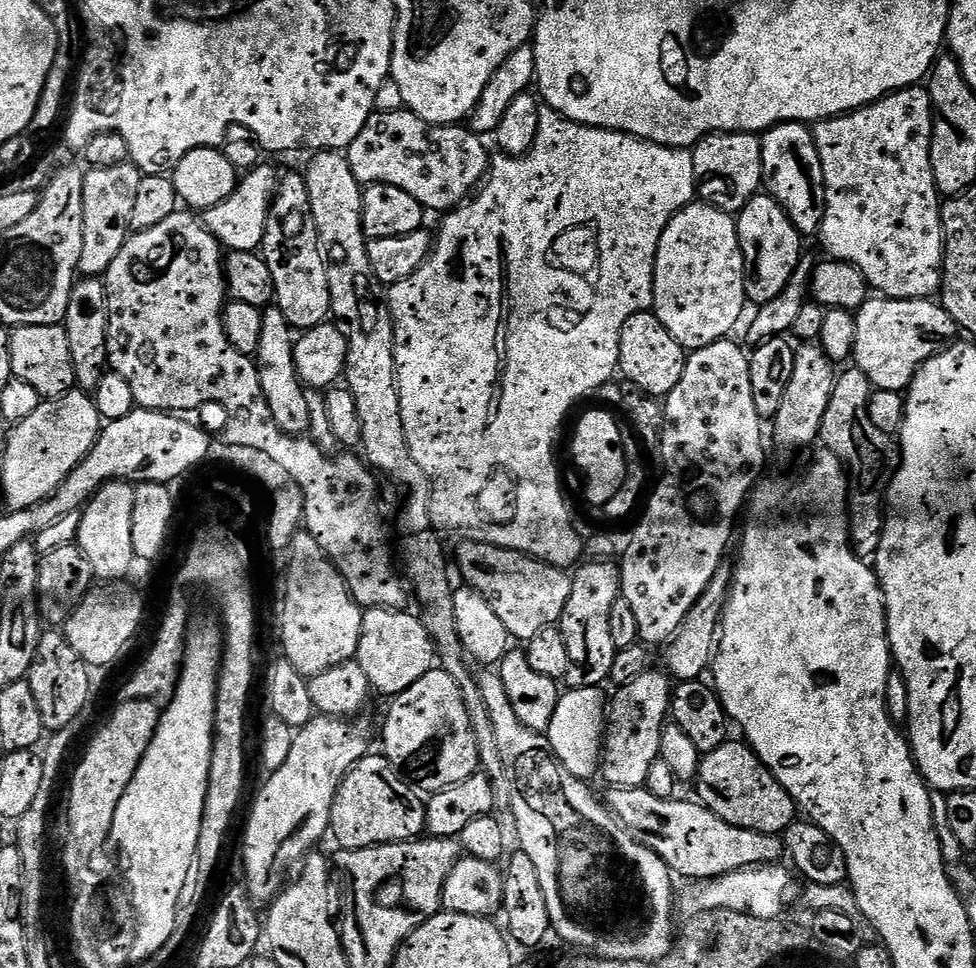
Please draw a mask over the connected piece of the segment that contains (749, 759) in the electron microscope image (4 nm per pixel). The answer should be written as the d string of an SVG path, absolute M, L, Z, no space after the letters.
M730 738L722 746L718 746L718 750L703 753L700 769L696 771L694 781L696 792L700 795L697 796L699 803L718 814L718 818L730 822L730 826L754 830L767 836L780 836L791 824L797 823L798 809L794 798L790 798L790 794L780 785L778 778L774 778L772 771L756 757L754 749L748 747L747 743L737 740Z

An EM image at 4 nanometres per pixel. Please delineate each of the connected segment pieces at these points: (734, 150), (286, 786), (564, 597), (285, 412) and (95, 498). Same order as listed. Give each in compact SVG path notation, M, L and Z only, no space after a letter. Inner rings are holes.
M714 132L697 142L691 153L694 158L694 174L700 183L699 199L723 212L739 214L761 191L764 182L763 149L761 137L750 132Z
M323 714L316 715L306 727L293 735L290 758L286 758L280 769L267 777L269 780L265 782L264 789L257 794L256 805L248 816L248 829L244 832L244 876L248 879L246 891L257 905L271 905L285 887L284 875L287 874L288 868L295 869L315 849L312 847L323 836L329 835L330 814L340 784L348 771L370 752L368 732L356 723L360 722L349 722L344 718Z
M464 540L456 548L454 564L460 567L460 576L465 585L481 592L490 602L494 614L502 618L509 637L527 642L538 630L559 625L570 598L572 576L565 569L545 564L525 552L499 548L496 544L483 544L477 540Z
M275 306L263 309L262 342L258 346L255 359L258 361L259 391L266 394L266 402L270 406L270 414L274 414L274 422L278 430L291 436L301 438L309 435L310 413L306 406L305 385L301 384L296 374L294 362L294 332L288 325L285 313Z
M112 480L109 484L102 485L94 493L91 500L84 505L80 512L80 529L76 535L76 543L90 558L92 575L100 582L120 582L125 579L127 572L131 570L132 564L136 560L134 554L134 538L130 534L134 527L134 487L131 483L122 480Z

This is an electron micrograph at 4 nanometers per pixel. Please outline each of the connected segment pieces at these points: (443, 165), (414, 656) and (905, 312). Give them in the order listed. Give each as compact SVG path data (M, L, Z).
M403 108L398 111L373 113L358 138L346 150L346 155L354 176L362 186L397 186L418 199L419 204L427 211L436 210L439 214L444 214L465 203L487 177L492 156L482 140L479 133L463 125L430 124Z
M399 608L364 609L362 634L358 634L358 650L354 658L366 673L373 693L381 692L385 698L400 696L410 690L418 678L431 672L438 664L436 644L430 638L423 619Z
M870 298L855 313L858 334L854 338L855 367L870 378L873 389L904 392L912 384L917 370L930 358L944 351L957 339L954 318L935 299L890 300Z

